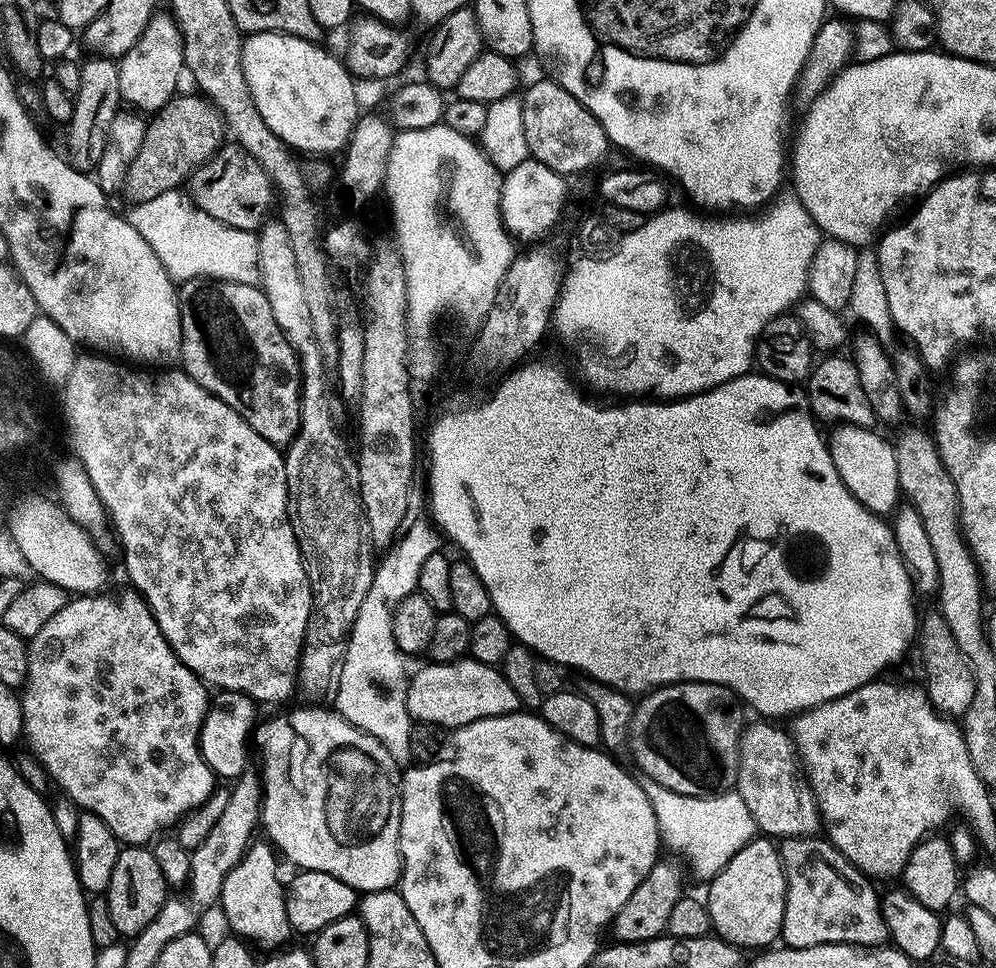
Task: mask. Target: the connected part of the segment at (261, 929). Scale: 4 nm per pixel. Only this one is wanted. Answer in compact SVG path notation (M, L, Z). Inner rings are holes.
M253 843L243 862L227 876L220 908L224 910L233 935L253 945L279 949L289 945L287 943L294 938L294 933L286 914L286 888L280 882L279 857L269 843L263 843Z

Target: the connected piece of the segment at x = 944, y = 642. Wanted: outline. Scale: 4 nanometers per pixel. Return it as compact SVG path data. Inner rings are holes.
M937 613L925 615L922 630L920 647L922 646L922 658L926 670L924 688L928 699L939 714L948 717L948 719L963 719L971 708L977 691L974 669L962 653L951 628L941 615ZM926 633L931 634L931 636Z

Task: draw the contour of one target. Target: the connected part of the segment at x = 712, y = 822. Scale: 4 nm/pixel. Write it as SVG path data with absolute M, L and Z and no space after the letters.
M649 783L646 788L652 804L656 808L656 817L660 823L662 840L668 844L680 856L688 859L692 872L701 876L705 882L716 879L719 872L726 867L731 860L737 856L742 849L753 840L757 839L758 827L755 818L751 816L750 810L746 808L745 802L737 794L717 794L711 798L697 798L695 796L679 796L670 790L666 790L661 784Z

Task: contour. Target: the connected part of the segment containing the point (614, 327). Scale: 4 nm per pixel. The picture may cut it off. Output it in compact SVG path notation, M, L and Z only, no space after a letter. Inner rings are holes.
M789 194L789 196L781 195L779 198L772 201L767 205L766 210L761 211L759 214L751 220L751 215L744 214L741 220L720 220L718 222L714 220L707 220L704 216L699 216L696 212L687 212L684 208L675 208L675 206L669 207L667 210L659 213L655 218L649 219L645 228L640 228L637 232L632 232L629 236L623 237L620 251L616 253L616 257L613 260L589 260L587 258L581 259L581 264L576 264L565 275L564 289L560 292L560 300L556 303L556 311L554 313L554 332L557 332L566 343L572 348L577 348L580 351L580 368L584 371L584 376L593 384L596 388L601 388L604 392L617 392L617 397L620 398L659 398L664 402L675 402L678 400L687 400L690 396L701 396L704 392L709 392L715 388L721 388L723 384L729 384L731 380L737 380L740 376L747 376L753 371L754 365L758 360L758 345L761 343L762 337L767 333L769 324L773 323L777 318L785 315L789 311L788 307L799 305L800 301L805 299L806 293L809 291L808 279L809 272L811 270L811 264L814 262L815 252L819 250L820 243L822 241L822 233L820 227L814 222L814 218L806 210L806 206L795 195ZM667 300L676 300L676 308L660 308L660 304L664 304Z

